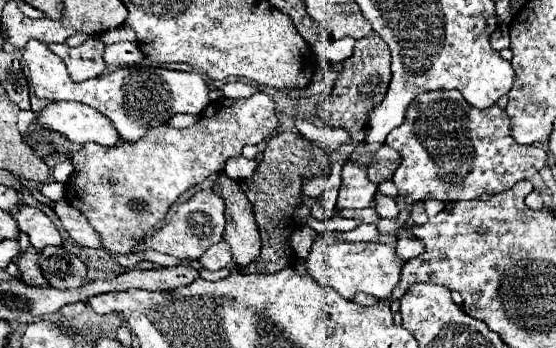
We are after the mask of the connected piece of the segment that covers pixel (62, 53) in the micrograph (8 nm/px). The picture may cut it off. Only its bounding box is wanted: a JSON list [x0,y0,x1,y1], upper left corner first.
[48,36,108,82]

